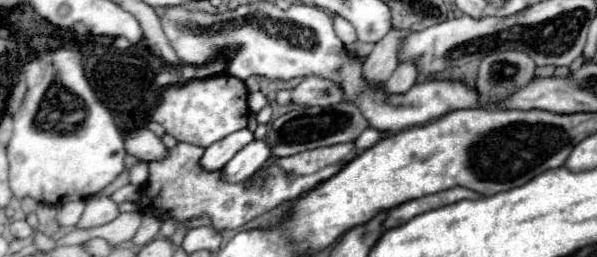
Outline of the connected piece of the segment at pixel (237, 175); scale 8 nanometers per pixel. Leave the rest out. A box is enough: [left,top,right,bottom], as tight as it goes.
[223,139,271,181]

